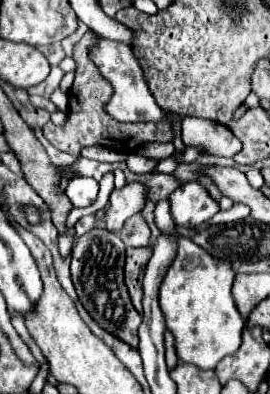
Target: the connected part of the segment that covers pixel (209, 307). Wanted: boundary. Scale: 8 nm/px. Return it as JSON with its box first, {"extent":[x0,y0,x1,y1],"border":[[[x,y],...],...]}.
{"extent":[154,199,244,369],"border":[[[168,199],[156,203],[154,221],[162,233],[174,235],[178,243],[176,257],[166,269],[166,275],[160,283],[160,309],[164,313],[168,331],[174,335],[176,355],[182,363],[196,365],[198,369],[214,369],[224,357],[234,355],[240,347],[244,321],[230,293],[234,271],[230,269],[230,265],[218,263],[202,247],[194,245],[190,237],[182,235],[176,229],[170,217]]]}

